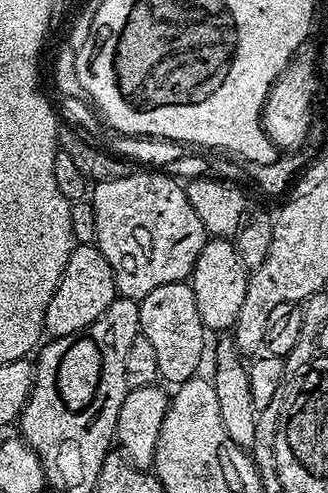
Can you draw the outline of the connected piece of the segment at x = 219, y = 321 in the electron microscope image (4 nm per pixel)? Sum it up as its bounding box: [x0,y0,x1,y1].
[191,237,249,330]

